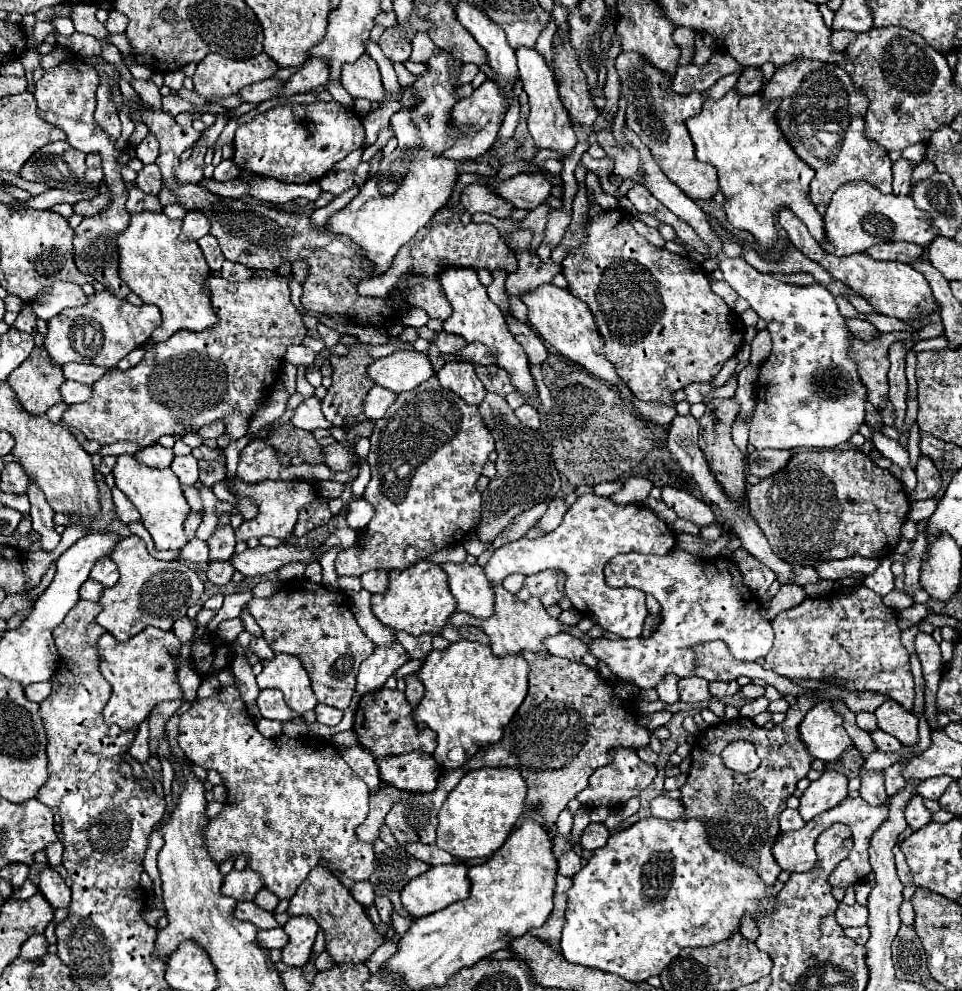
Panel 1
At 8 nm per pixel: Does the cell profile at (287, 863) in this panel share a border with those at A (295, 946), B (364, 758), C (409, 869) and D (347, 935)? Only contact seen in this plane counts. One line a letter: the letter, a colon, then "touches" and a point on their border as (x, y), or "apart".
A: apart
B: touches (353, 770)
C: touches (374, 866)
D: touches (302, 882)

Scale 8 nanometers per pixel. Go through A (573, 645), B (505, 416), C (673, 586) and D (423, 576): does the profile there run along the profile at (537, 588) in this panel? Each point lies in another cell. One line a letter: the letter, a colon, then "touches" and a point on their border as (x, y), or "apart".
A: apart
B: apart
C: apart
D: apart

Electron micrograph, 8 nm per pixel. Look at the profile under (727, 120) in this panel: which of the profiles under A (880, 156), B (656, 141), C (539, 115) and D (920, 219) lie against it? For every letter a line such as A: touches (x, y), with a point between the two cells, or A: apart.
A: touches (792, 146)
B: touches (694, 145)
C: apart
D: touches (823, 229)

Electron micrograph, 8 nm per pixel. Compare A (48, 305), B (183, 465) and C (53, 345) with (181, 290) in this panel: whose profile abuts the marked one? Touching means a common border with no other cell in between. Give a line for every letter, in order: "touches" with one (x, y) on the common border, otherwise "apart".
A: apart
B: apart
C: touches (160, 314)

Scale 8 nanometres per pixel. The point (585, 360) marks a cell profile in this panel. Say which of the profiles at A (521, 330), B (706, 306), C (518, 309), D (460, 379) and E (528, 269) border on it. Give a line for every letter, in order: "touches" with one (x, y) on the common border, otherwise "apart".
A: touches (535, 331)
B: touches (605, 356)
C: touches (526, 309)
D: apart
E: touches (534, 288)

